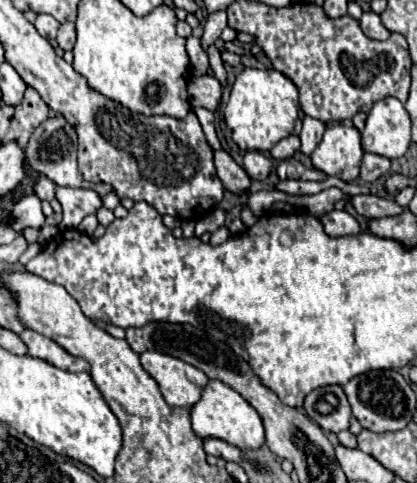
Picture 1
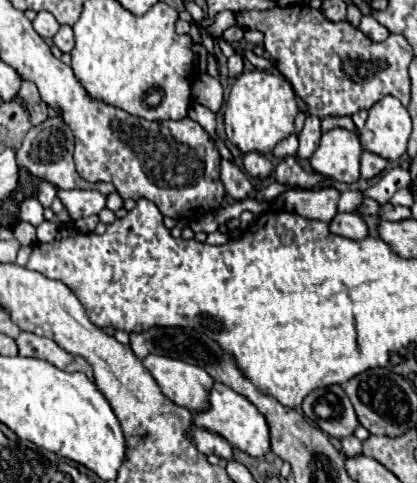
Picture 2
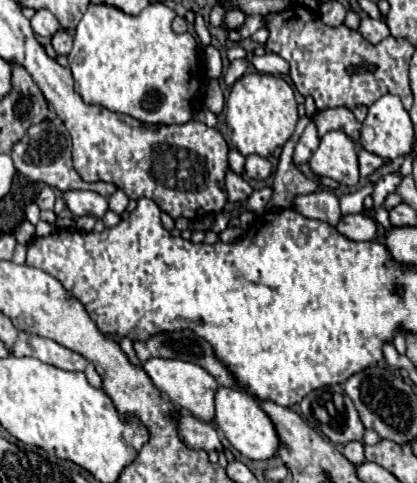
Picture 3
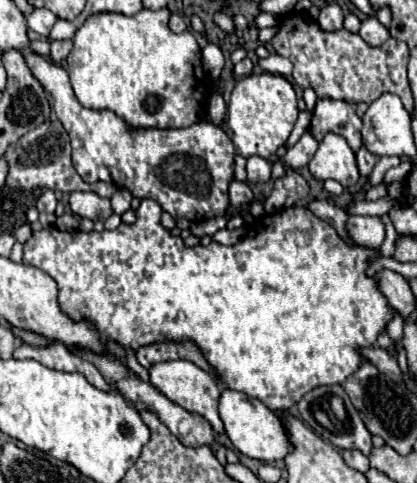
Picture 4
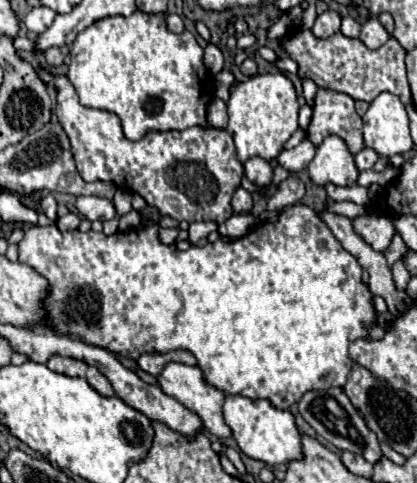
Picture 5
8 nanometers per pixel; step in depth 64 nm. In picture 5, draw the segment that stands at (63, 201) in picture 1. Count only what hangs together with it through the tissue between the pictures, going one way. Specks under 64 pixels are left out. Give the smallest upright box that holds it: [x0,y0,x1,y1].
[74,196,116,220]

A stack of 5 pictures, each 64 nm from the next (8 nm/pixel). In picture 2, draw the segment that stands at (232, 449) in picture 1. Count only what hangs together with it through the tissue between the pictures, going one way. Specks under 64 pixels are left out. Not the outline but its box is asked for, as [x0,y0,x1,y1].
[192,428,234,460]

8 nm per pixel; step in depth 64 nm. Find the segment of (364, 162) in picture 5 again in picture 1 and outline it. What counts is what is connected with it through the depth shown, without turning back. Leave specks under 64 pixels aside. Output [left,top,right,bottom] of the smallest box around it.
[360,154,390,182]

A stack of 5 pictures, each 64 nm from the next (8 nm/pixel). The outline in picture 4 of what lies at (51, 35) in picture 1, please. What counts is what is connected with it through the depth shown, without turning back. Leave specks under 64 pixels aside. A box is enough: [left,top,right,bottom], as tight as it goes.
[28,8,58,36]

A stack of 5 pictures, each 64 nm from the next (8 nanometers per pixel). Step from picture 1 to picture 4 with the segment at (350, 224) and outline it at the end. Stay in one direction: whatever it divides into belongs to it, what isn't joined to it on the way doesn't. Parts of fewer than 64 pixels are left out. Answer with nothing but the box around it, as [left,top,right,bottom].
[346,216,386,248]

